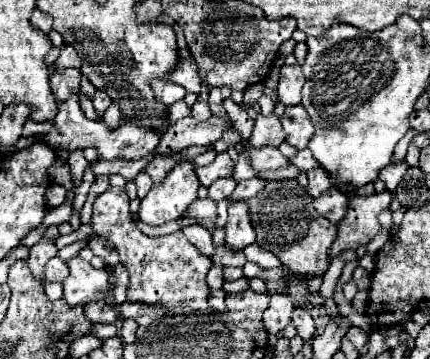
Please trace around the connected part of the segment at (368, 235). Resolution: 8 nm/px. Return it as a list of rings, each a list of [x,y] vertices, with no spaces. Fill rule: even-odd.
[[[389,189],[367,197],[353,195],[347,215],[337,225],[339,235],[331,245],[331,255],[339,255],[343,249],[357,249],[367,245],[377,233],[381,233],[383,227],[379,223],[379,213],[389,209],[391,201],[393,193]]]

